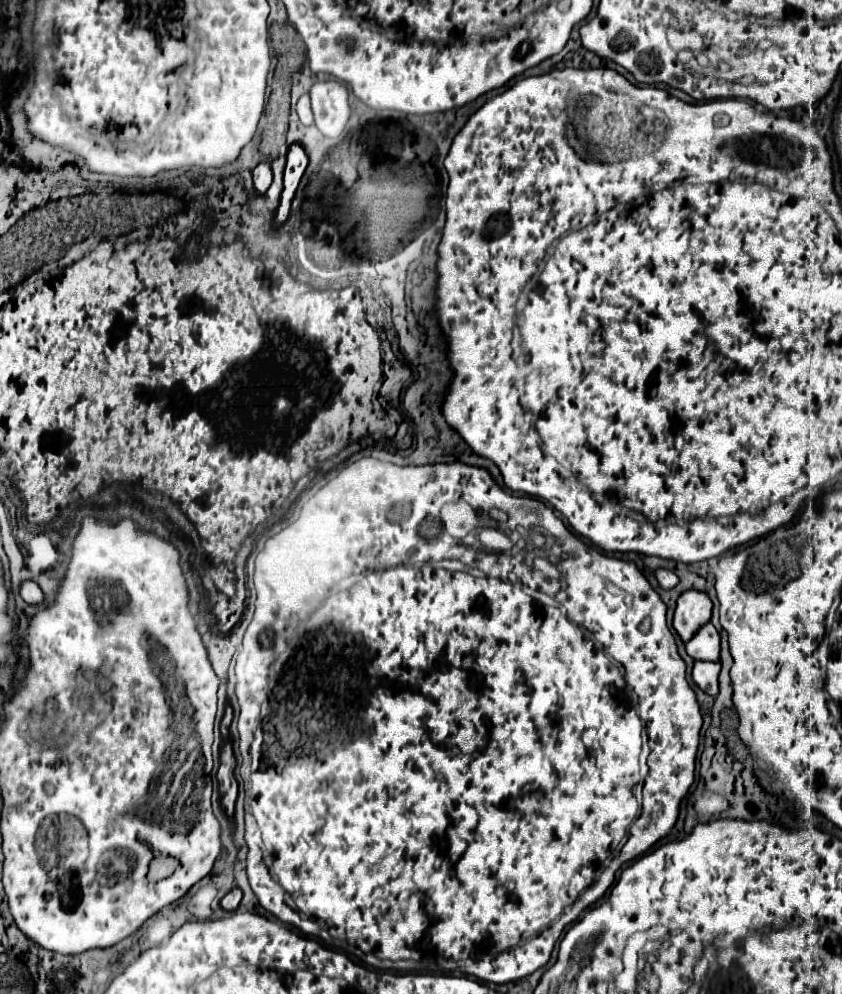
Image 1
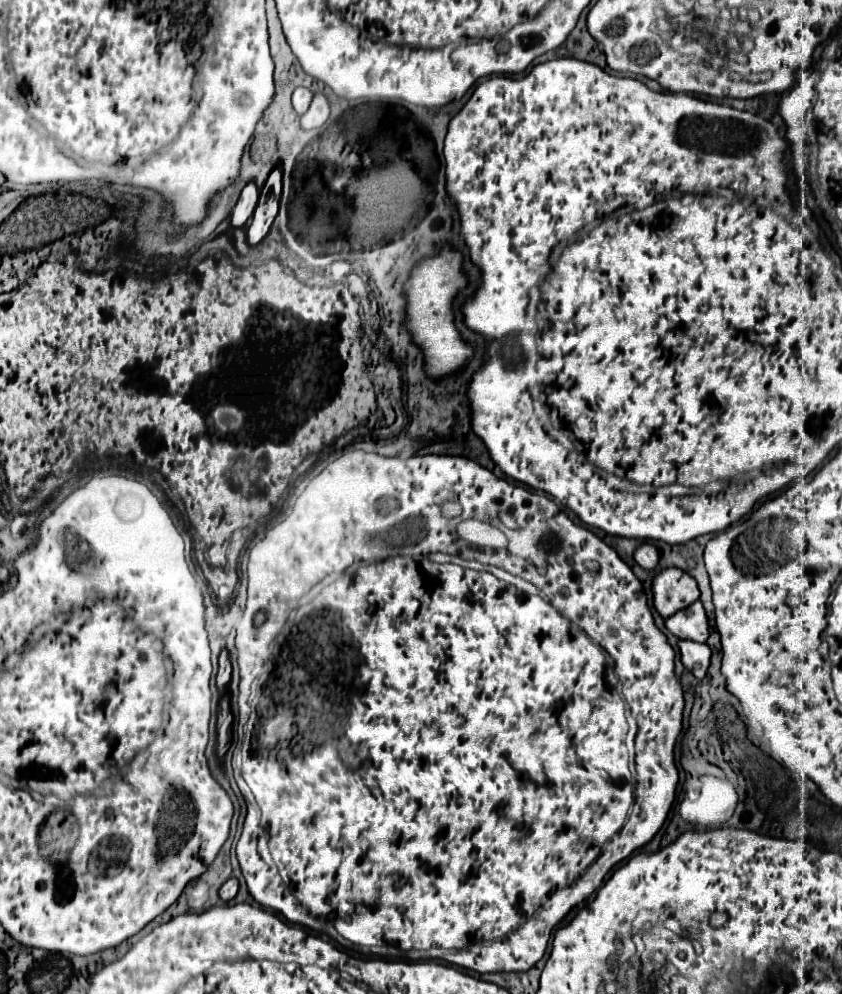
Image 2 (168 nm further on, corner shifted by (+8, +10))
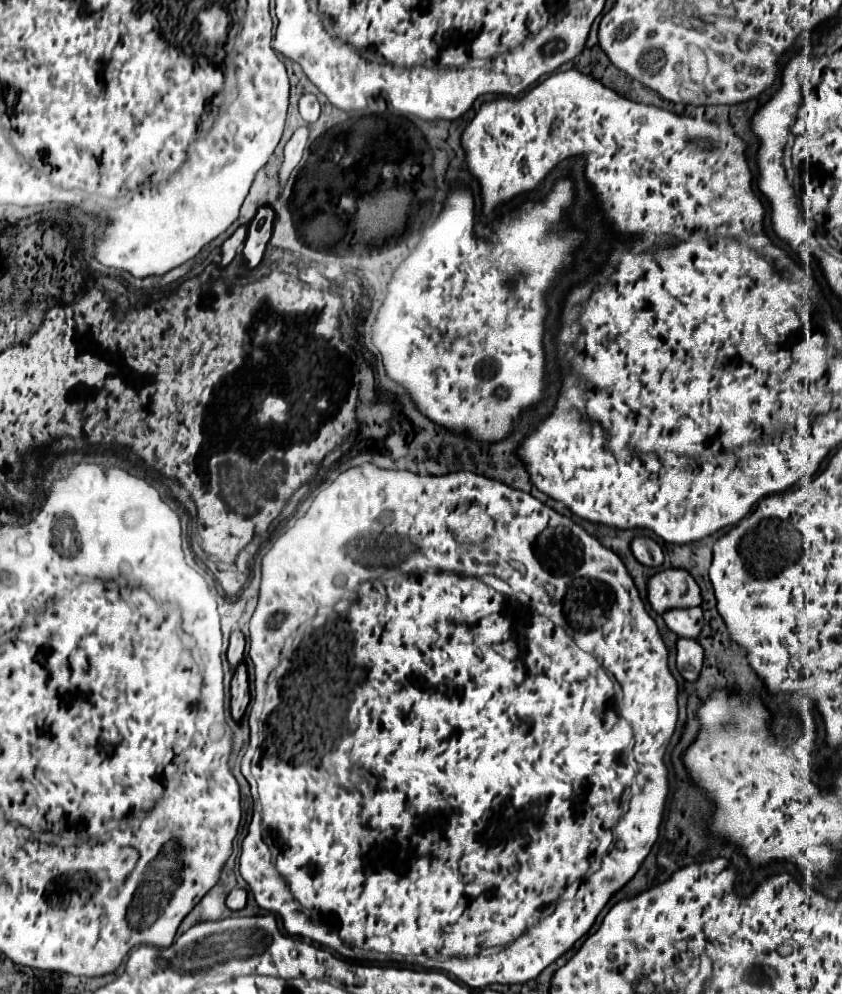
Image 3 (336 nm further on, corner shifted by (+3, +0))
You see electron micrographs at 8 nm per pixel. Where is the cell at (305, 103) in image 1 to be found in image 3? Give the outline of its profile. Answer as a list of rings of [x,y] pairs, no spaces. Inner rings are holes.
[[[303,94],[299,100],[299,112],[305,122],[315,122],[319,118],[319,102],[313,94]]]

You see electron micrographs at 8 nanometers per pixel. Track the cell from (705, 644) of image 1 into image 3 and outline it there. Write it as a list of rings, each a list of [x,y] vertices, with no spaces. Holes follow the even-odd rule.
[[[693,608],[693,610],[669,610],[663,614],[665,624],[671,632],[675,632],[679,638],[689,638],[697,640],[703,632],[703,610]]]

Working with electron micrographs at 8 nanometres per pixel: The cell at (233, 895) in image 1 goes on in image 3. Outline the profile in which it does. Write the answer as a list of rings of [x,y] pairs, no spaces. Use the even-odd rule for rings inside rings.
[[[235,888],[235,890],[231,890],[231,894],[227,896],[227,906],[231,908],[231,910],[243,910],[245,908],[245,902],[247,902],[247,892],[245,890],[241,890],[241,888]]]

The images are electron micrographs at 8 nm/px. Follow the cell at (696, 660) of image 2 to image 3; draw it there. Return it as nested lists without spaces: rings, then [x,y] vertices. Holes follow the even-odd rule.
[[[685,638],[677,640],[677,668],[685,680],[695,682],[699,678],[703,668],[703,658],[705,658],[703,648],[697,642]]]

